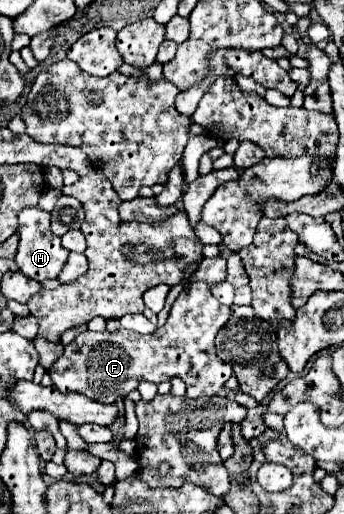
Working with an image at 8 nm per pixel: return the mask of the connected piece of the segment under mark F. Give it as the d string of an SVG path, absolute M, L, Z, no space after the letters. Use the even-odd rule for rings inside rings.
M195 283L191 291L183 291L175 299L175 307L170 310L167 322L155 333L139 335L129 329L119 329L117 333L85 331L65 347L65 353L49 367L47 373L59 391L75 391L101 403L115 403L129 391L137 389L141 381L159 385L173 377L181 377L185 381L185 396L189 399L205 395L213 397L233 375L231 365L223 363L215 355L213 341L229 317L229 307L221 305L211 295L207 283Z

